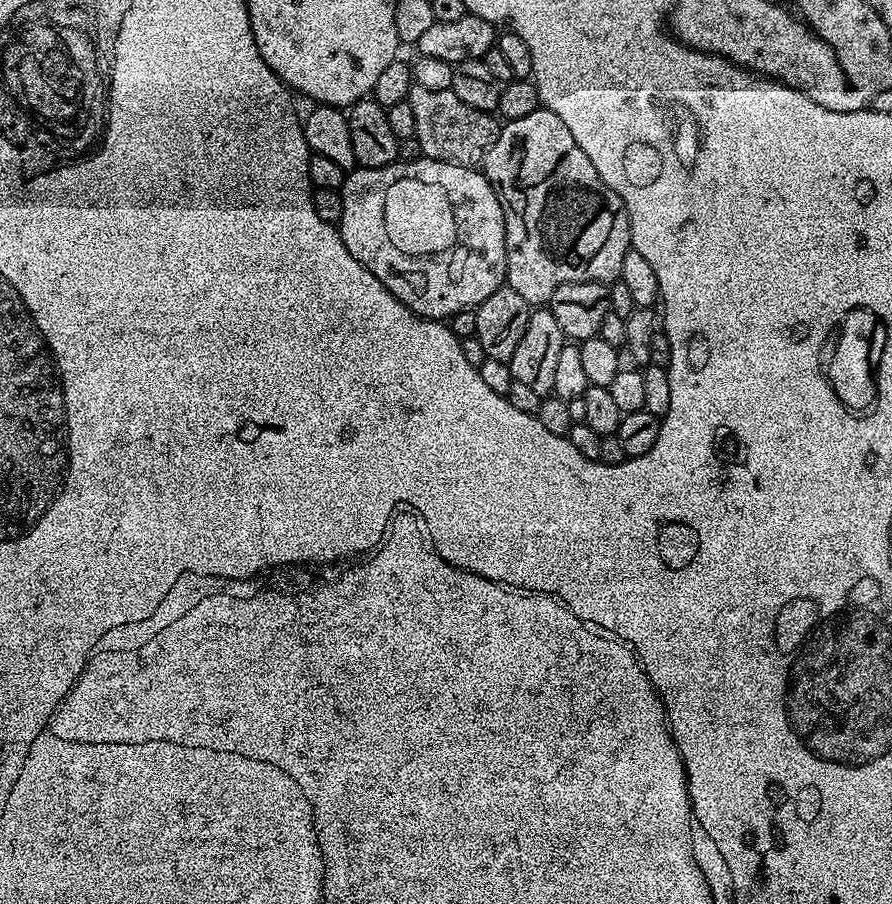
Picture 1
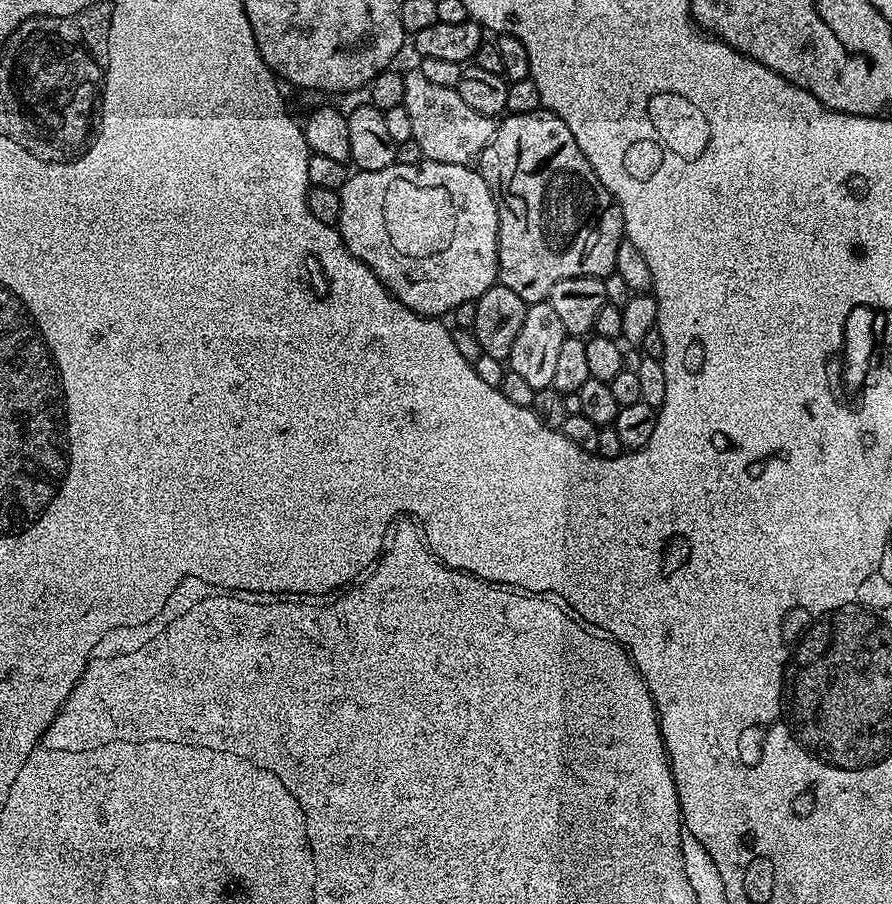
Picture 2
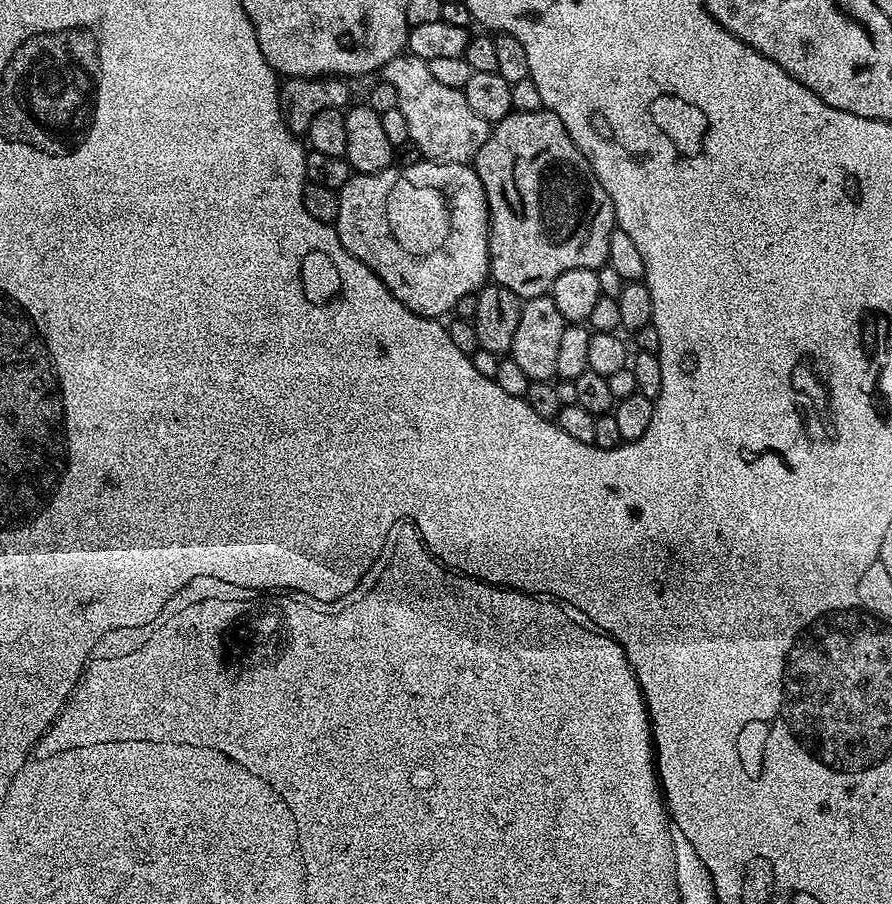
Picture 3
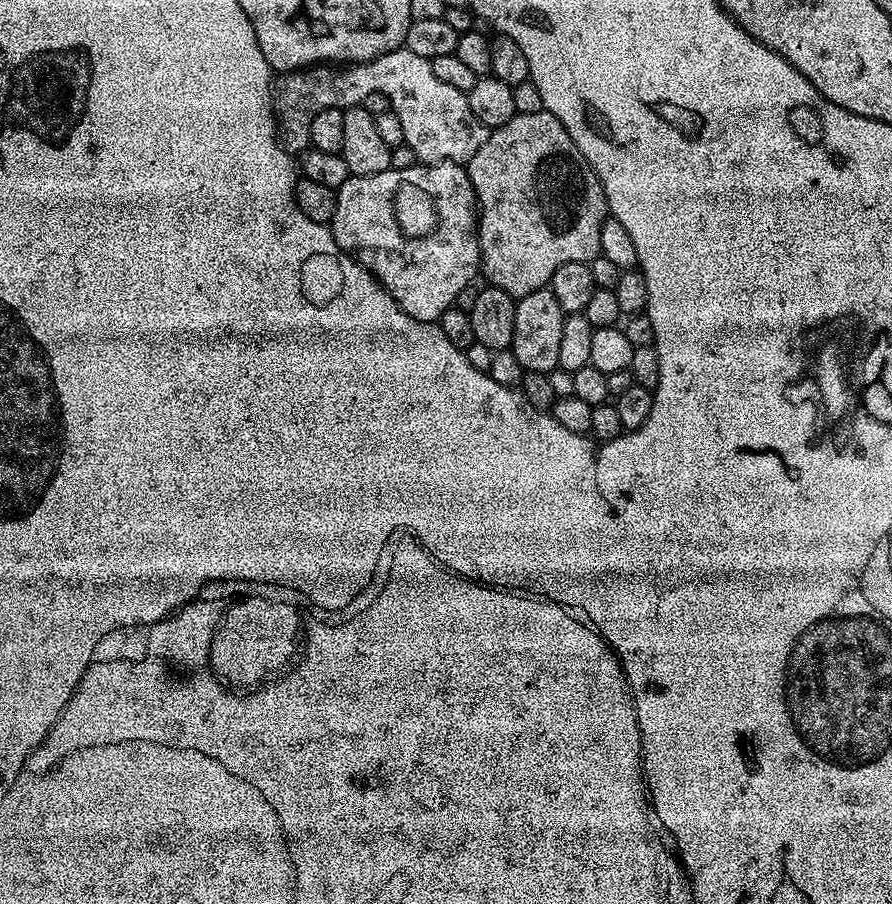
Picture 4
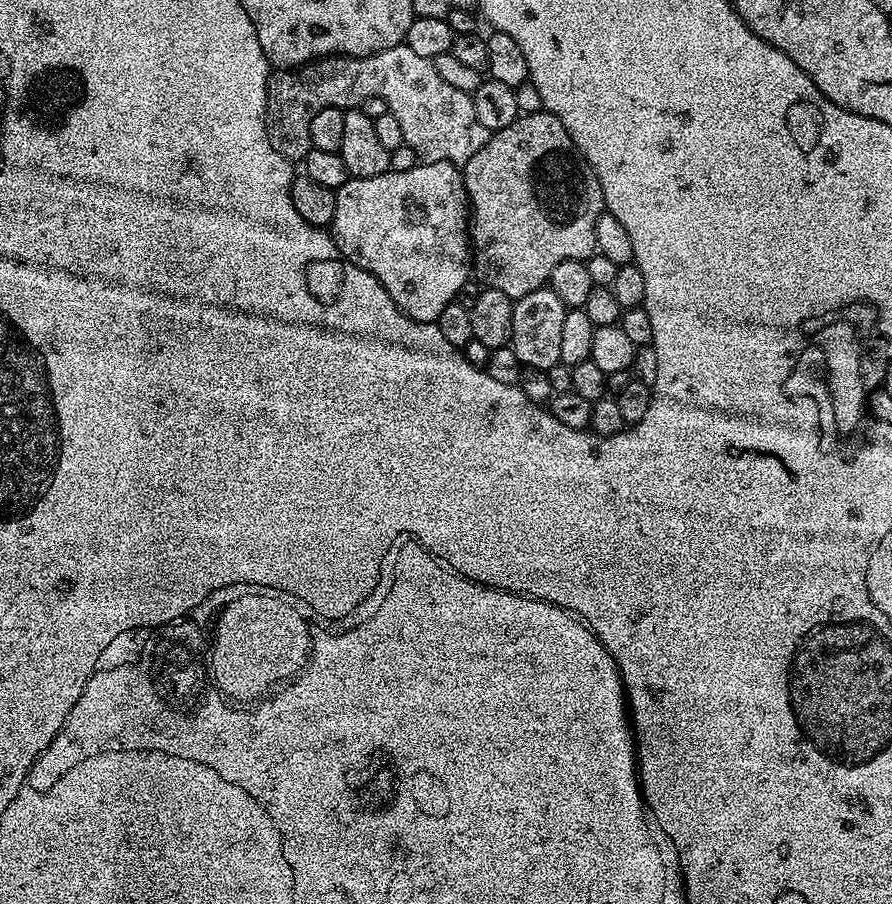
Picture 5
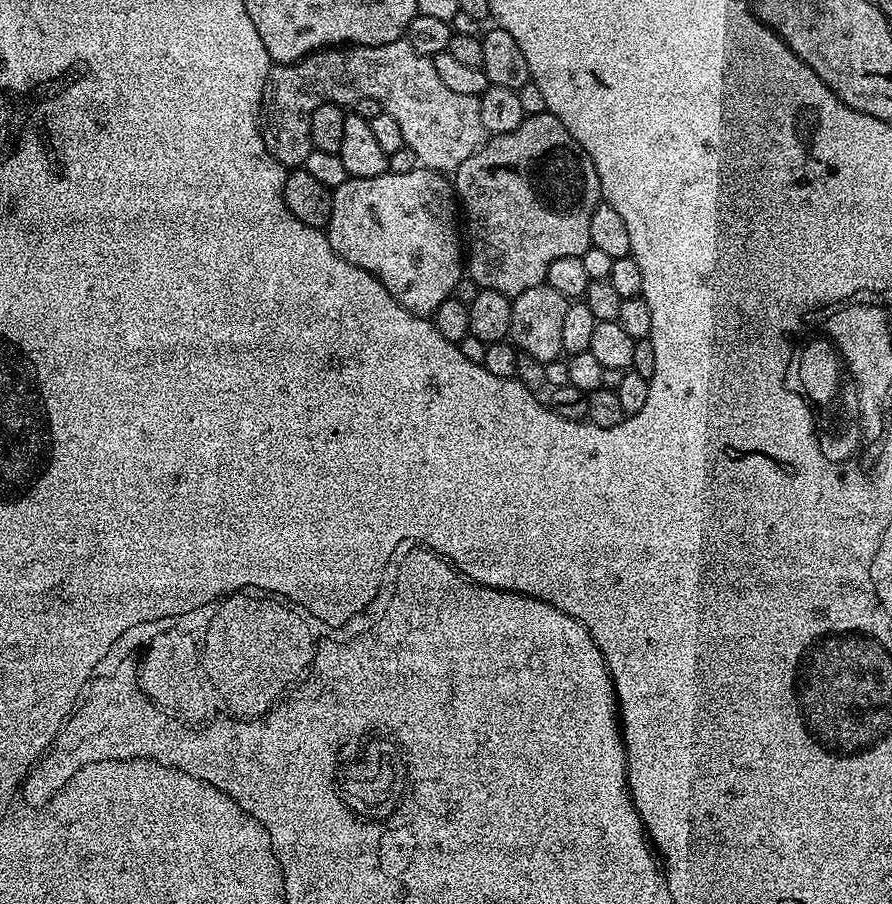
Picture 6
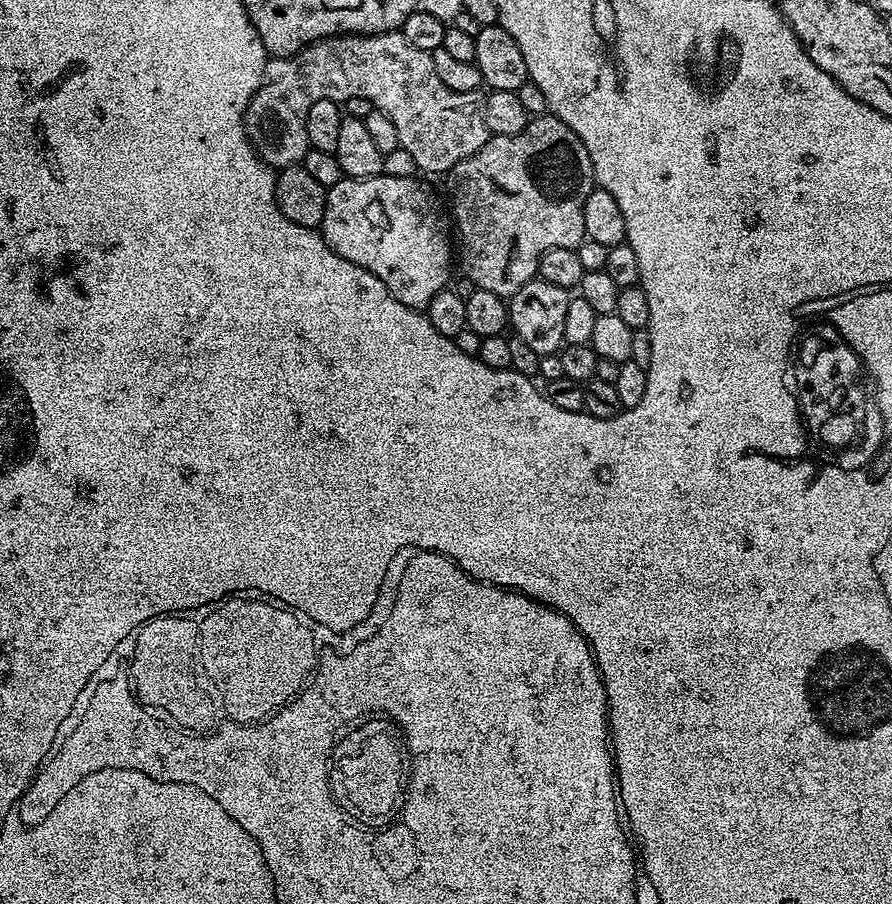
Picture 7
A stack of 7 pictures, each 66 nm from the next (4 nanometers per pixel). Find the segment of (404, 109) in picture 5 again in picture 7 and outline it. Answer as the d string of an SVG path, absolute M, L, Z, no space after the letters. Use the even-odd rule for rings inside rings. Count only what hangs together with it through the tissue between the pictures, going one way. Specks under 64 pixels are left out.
M400 30L383 32L377 36L327 36L313 44L307 44L301 52L295 52L293 56L269 59L264 68L264 80L250 98L244 112L244 133L256 149L257 156L269 168L289 168L300 164L304 159L304 127L306 114L310 114L310 106L323 100L343 102L350 98L370 98L373 109L386 114L386 118L394 122L400 146L414 158L421 173L448 173L458 162L482 150L490 135L484 117L484 96L480 92L450 90L450 86L444 85L442 78L438 78L438 70L434 70L432 53L410 46L410 42L406 42L404 33Z

